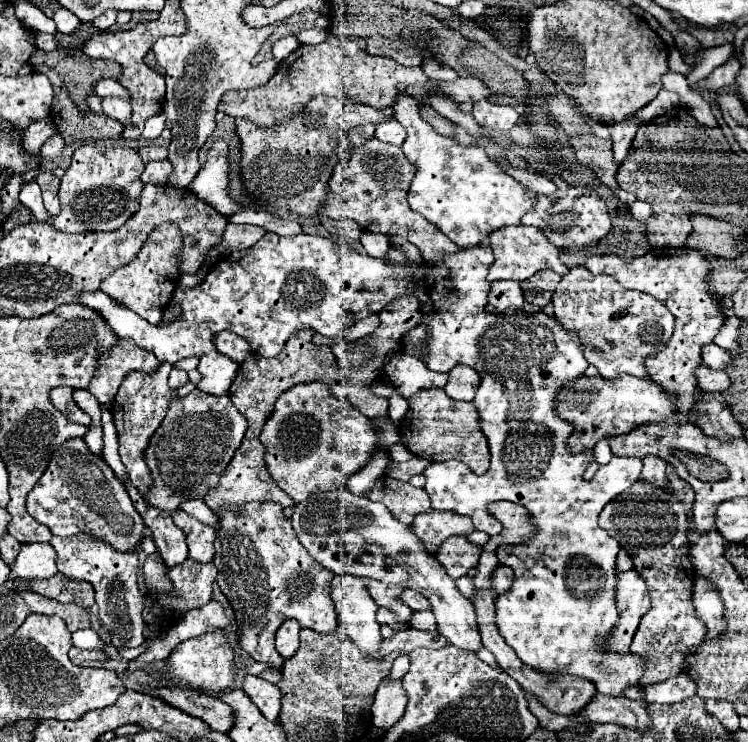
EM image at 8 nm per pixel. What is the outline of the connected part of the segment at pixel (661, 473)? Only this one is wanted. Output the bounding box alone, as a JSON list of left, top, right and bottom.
[641,456,671,490]

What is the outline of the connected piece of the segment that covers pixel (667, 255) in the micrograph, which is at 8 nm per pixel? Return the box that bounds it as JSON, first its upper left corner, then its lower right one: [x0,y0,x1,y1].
[584,248,725,412]

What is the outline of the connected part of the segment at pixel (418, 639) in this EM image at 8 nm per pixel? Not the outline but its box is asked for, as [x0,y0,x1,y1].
[379,628,447,656]

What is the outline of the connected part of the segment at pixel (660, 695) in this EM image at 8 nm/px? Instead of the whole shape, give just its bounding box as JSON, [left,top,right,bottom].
[645,674,695,704]

